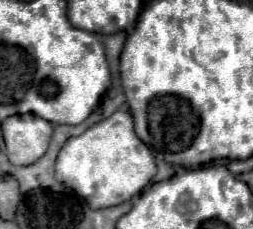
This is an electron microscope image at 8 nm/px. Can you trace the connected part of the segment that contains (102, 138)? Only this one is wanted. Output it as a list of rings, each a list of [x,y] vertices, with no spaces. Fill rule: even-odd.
[[[116,111],[78,137],[70,137],[58,153],[56,179],[82,197],[92,209],[114,207],[136,197],[156,175],[152,151],[134,133],[132,115]]]

